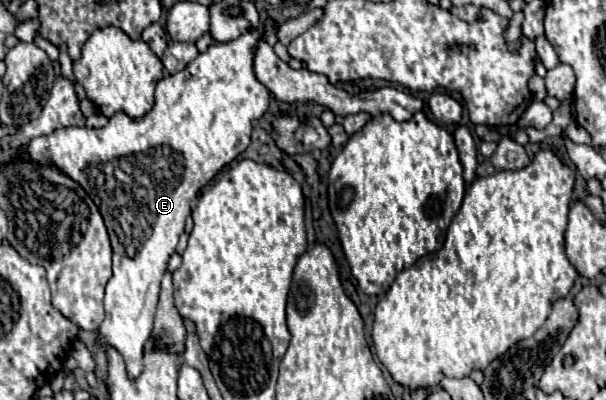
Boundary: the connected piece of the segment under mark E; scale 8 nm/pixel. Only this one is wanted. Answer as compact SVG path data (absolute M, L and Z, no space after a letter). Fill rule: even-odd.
M271 17L229 43L209 45L209 49L199 53L185 69L181 69L181 73L161 79L155 91L155 107L139 119L131 119L127 113L119 111L105 127L61 127L51 135L35 137L17 149L21 159L55 167L77 181L103 213L113 247L113 277L105 289L105 321L101 323L99 333L103 347L115 347L125 357L127 373L133 379L143 371L141 355L153 331L161 277L167 269L171 253L177 247L179 235L185 231L185 219L191 213L191 201L227 163L247 149L253 121L263 117L269 107L271 93L265 89L265 85L261 85L261 81L257 81L253 73L253 49L257 49L257 41L261 41L267 27L275 27Z

